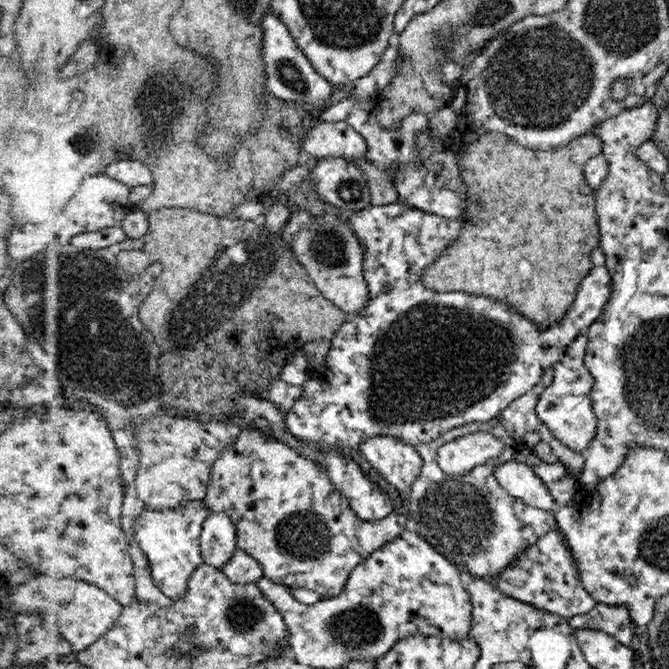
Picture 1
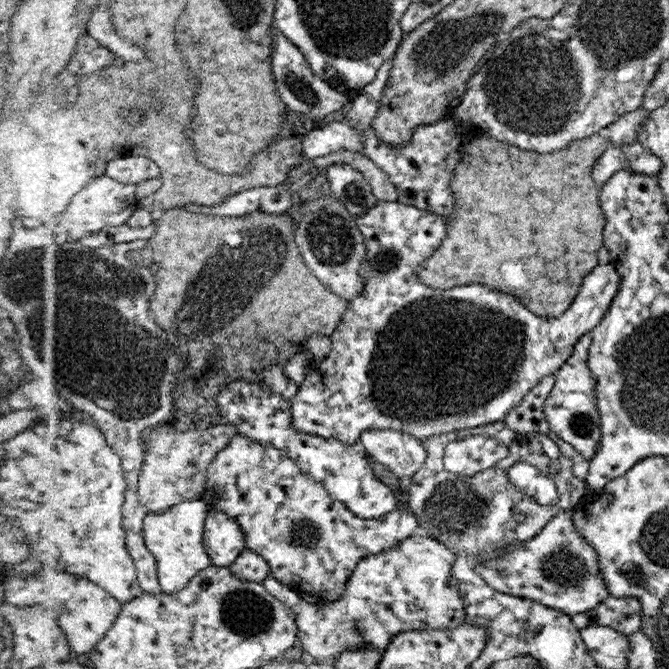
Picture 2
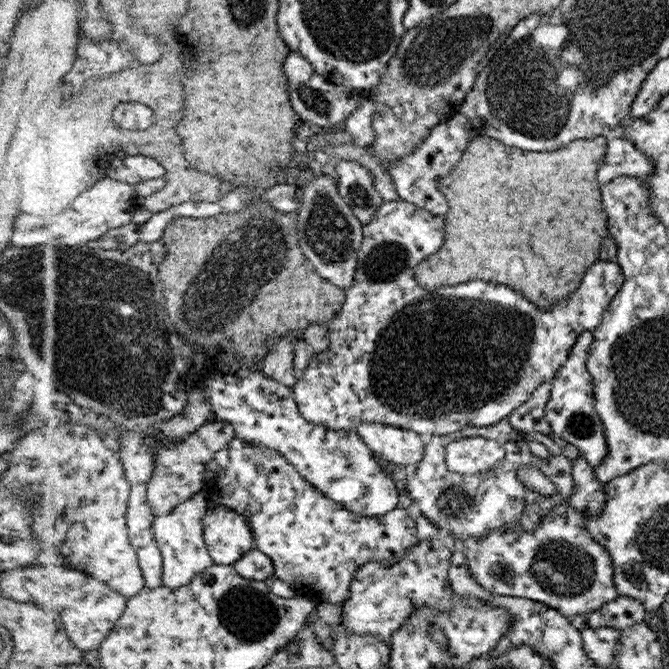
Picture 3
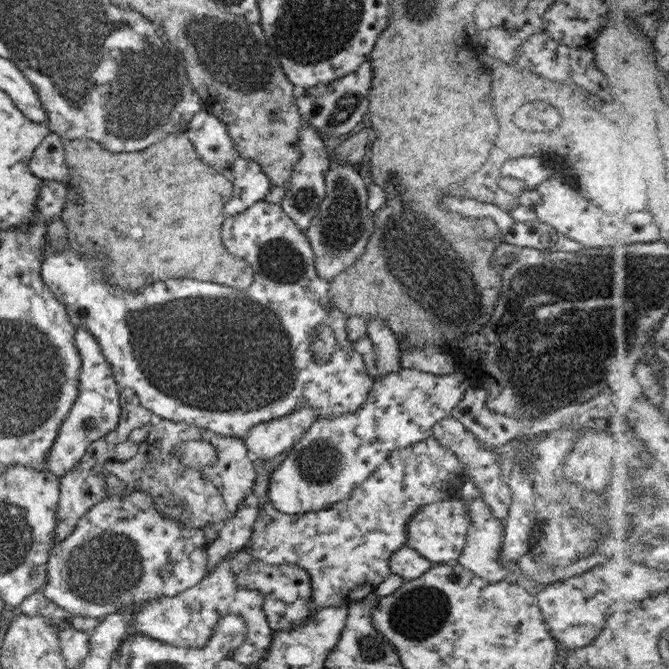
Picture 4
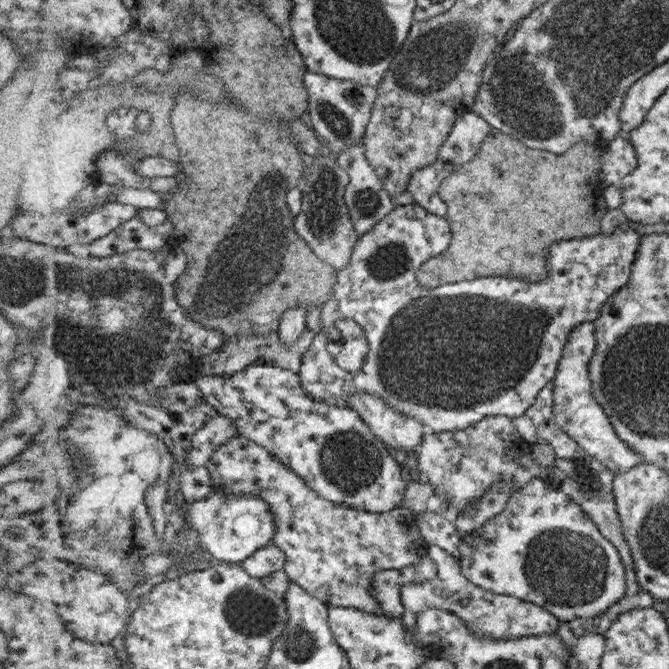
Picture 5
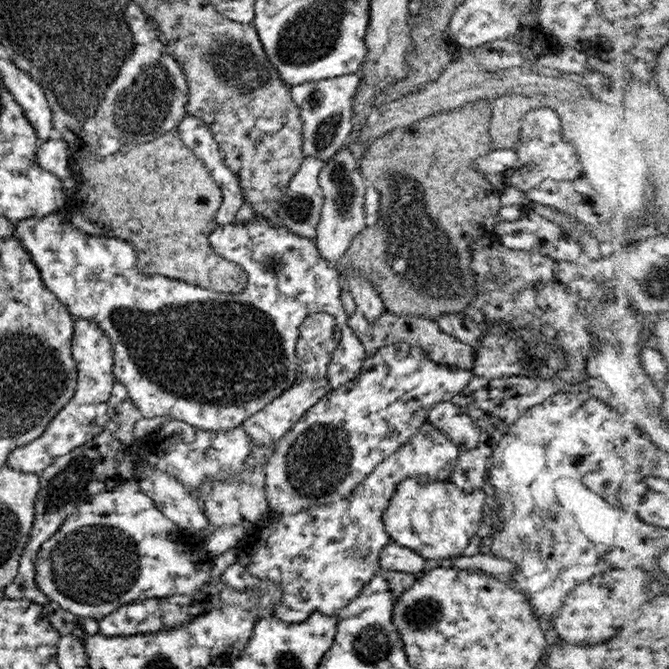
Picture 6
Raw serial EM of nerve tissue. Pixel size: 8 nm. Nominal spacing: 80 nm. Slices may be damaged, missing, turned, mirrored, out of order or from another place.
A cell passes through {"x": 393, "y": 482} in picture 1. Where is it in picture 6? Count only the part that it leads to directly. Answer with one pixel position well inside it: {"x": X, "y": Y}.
{"x": 315, "y": 340}

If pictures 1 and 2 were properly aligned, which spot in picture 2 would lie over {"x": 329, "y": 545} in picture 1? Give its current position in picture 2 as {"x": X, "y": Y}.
{"x": 328, "y": 546}

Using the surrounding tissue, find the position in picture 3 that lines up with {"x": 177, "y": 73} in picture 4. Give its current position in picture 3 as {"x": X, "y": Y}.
{"x": 491, "y": 73}

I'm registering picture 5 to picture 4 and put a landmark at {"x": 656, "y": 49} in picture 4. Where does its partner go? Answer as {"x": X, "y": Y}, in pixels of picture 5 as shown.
{"x": 12, "y": 49}

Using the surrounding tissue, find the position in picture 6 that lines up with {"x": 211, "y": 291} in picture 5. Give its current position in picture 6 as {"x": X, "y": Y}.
{"x": 457, "y": 282}

